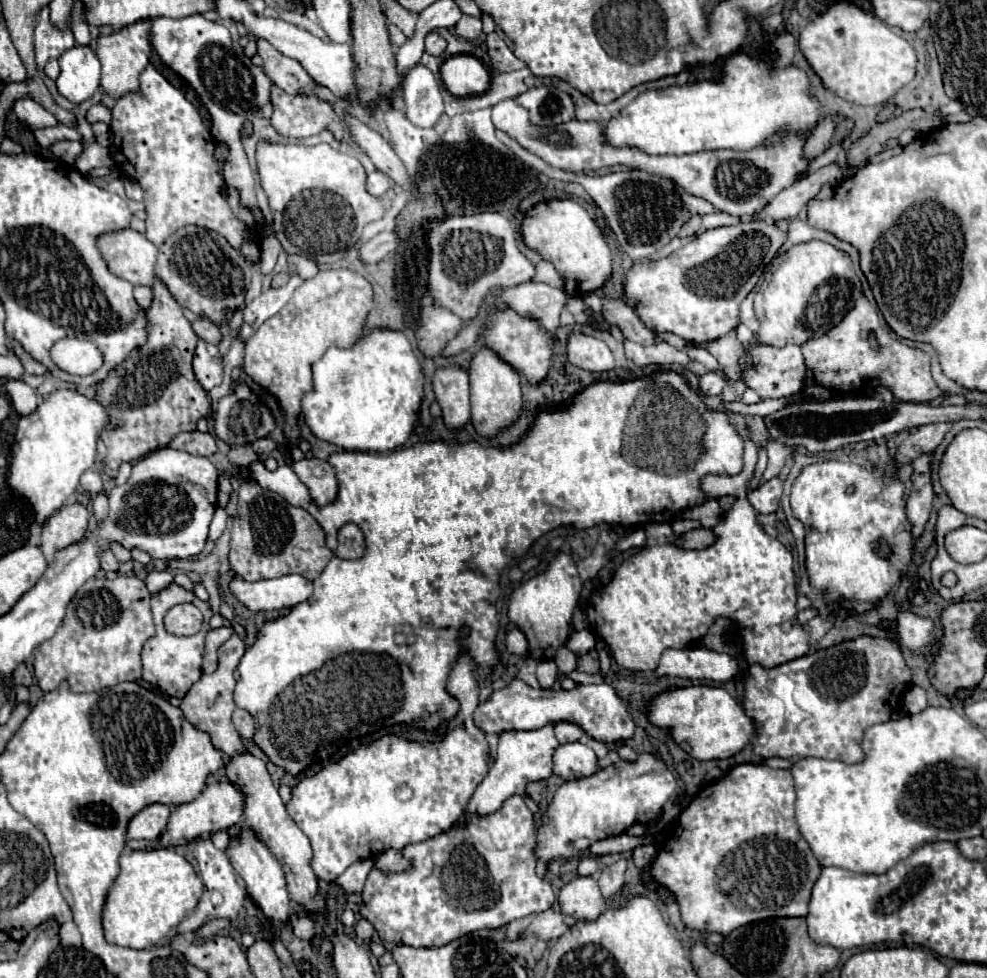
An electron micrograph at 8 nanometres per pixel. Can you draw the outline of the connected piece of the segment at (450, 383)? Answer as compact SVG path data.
M445 367L435 373L433 389L443 409L447 429L463 429L469 423L469 375L459 367Z

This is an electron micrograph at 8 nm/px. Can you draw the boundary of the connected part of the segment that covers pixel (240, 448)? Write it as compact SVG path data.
M233 445L229 451L229 459L237 467L245 467L257 459L257 453L251 449L251 445Z

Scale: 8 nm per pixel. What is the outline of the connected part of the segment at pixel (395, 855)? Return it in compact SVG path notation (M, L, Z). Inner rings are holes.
M389 849L373 859L373 867L383 873L399 873L411 869L411 861L405 859L399 849Z

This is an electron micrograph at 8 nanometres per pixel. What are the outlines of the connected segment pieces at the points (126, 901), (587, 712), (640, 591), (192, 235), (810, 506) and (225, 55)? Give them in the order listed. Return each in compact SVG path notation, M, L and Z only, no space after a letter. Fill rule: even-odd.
M175 849L125 851L121 855L121 873L105 901L105 939L129 949L149 949L159 945L173 927L193 913L201 893L203 881L199 881L191 863L177 855Z
M513 679L507 687L495 689L485 703L477 707L475 723L485 733L499 735L513 729L541 729L547 723L569 721L579 725L591 739L601 743L619 743L621 739L631 739L635 725L627 713L627 707L617 697L611 685L577 685L571 691L563 689L533 689L521 679Z
M747 439L747 441L745 441L745 463L743 463L741 473L737 473L737 475L705 475L705 477L701 477L701 481L699 481L701 489L705 487L705 481L713 481L713 483L715 483L715 485L713 485L713 497L721 497L721 495L733 495L733 497L735 497L733 507L731 507L731 509L723 515L723 519L713 527L713 533L715 533L715 543L713 543L713 545L709 545L707 549L701 549L701 551L681 549L681 547L675 545L671 527L665 527L665 525L655 525L655 527L653 527L653 525L649 525L649 527L647 527L647 543L645 543L645 549L639 551L639 553L635 553L635 555L631 555L629 559L625 559L625 561L619 565L619 569L615 571L613 579L611 579L601 591L597 591L597 593L593 593L593 595L589 597L589 601L587 601L587 619L589 619L589 623L593 625L595 633L597 633L601 639L605 637L605 643L609 645L613 659L615 659L619 665L623 665L625 669L631 669L631 671L655 671L657 665L659 665L659 657L661 657L661 653L663 653L665 649L683 649L685 645L689 645L689 641L701 639L701 637L707 633L707 629L713 625L713 621L715 621L717 617L725 617L725 619L731 619L731 621L739 623L739 627L741 627L741 631L743 631L745 655L747 655L747 661L749 661L749 663L759 663L759 665L763 665L763 667L777 667L777 665L781 665L781 663L787 663L787 661L791 661L791 659L797 659L797 657L803 657L803 655L809 653L809 633L807 633L807 631L799 625L799 621L797 621L797 607L795 607L797 587L795 587L795 573L793 573L793 555L785 549L785 545L783 545L781 541L769 537L769 535L763 531L763 527L757 523L757 513L755 513L755 509L753 509L751 503L747 501L747 485L749 485L749 481L751 481L751 477L753 477L755 465L757 465L757 447L755 447L755 443L753 443L751 439Z
M195 225L181 227L167 237L159 247L155 275L165 283L181 307L205 315L215 323L223 319L227 309L235 311L245 305L245 293L251 283L251 269L245 257L219 233Z
M823 461L813 463L801 469L799 477L791 487L791 511L803 525L811 531L805 537L807 547L807 571L811 585L821 587L825 591L825 599L833 605L841 601L845 607L855 609L859 613L873 609L879 599L883 599L895 585L893 577L903 577L907 565L913 561L913 539L909 533L909 521L905 517L905 499L903 499L903 483L895 475L885 475L879 469L865 469L853 463L841 461ZM847 485L855 485L855 493L847 495ZM879 543L887 543L891 553L881 557L877 553Z
M199 13L181 19L155 19L151 23L151 45L159 53L161 61L179 73L205 103L211 115L213 137L229 149L229 157L223 165L225 183L239 191L243 207L249 211L257 209L255 173L249 167L239 131L243 123L269 101L271 79L263 73L261 67L253 67L251 59L235 59L229 29L223 23L207 21Z

